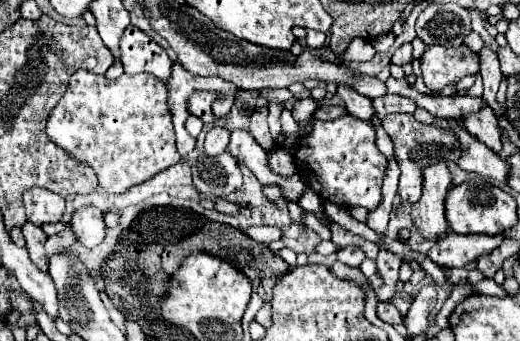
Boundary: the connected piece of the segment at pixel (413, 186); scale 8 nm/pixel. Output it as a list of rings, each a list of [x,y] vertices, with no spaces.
[[[392,113],[386,115],[382,119],[382,127],[386,129],[386,133],[390,135],[392,143],[394,143],[394,151],[396,151],[396,159],[400,165],[400,183],[398,183],[398,193],[402,195],[404,201],[416,203],[422,195],[422,173],[426,169],[426,165],[438,163],[438,161],[458,161],[460,157],[460,145],[458,145],[458,137],[454,127],[464,127],[462,119],[446,119],[452,127],[442,129],[436,125],[422,125],[414,119],[414,115],[410,113]]]

